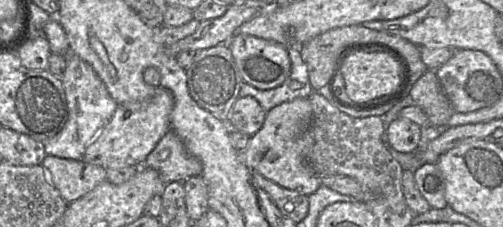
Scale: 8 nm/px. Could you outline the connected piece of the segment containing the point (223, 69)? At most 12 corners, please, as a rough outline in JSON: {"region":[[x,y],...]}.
{"region":[[228,44],[197,51],[189,94],[226,122],[243,82]]}

